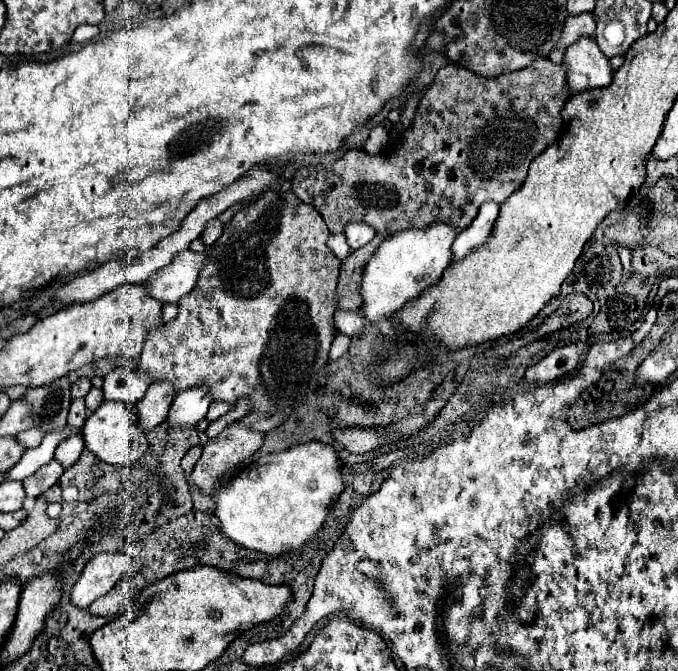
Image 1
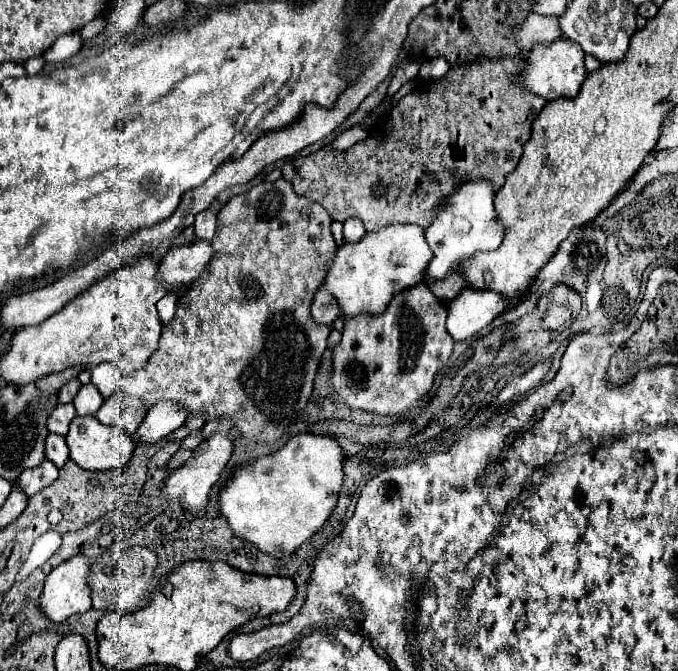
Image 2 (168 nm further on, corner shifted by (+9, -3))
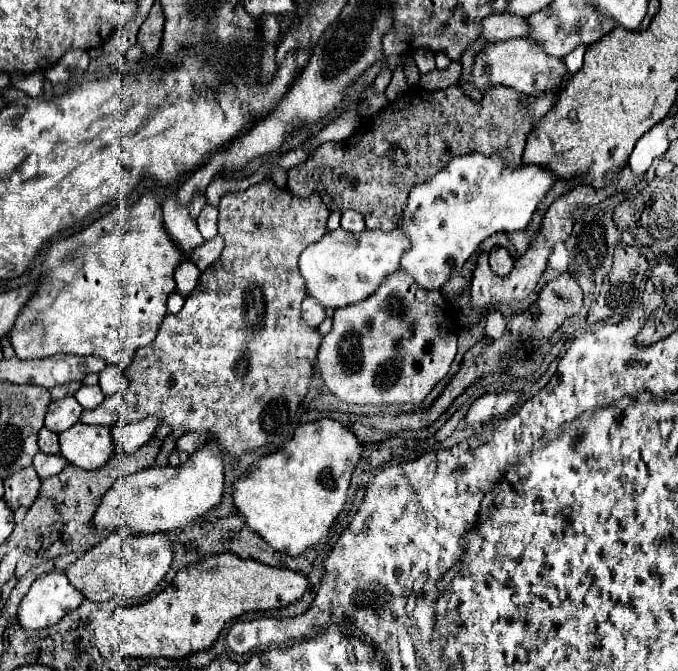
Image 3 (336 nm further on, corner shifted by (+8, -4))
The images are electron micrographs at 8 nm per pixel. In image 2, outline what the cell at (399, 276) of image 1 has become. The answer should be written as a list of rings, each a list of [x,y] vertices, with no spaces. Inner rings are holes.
[[[387,225],[365,233],[359,243],[343,243],[325,277],[325,287],[337,299],[343,317],[381,315],[391,299],[423,281],[431,261],[431,249],[425,241],[425,229],[419,225]]]

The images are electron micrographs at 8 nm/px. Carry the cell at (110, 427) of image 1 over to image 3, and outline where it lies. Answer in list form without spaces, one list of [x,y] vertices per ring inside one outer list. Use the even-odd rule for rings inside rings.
[[[76,422],[60,434],[60,452],[68,464],[84,470],[96,470],[116,452],[116,446],[112,444],[112,430],[108,426]]]

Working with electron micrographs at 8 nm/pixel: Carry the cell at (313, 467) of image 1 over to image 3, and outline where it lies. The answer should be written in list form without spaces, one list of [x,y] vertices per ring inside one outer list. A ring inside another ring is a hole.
[[[320,418],[316,422],[300,424],[294,430],[292,440],[282,450],[262,456],[258,462],[252,464],[252,470],[248,474],[234,482],[234,504],[240,510],[240,514],[244,514],[246,524],[254,532],[258,532],[268,544],[272,544],[272,548],[290,556],[298,556],[306,548],[316,546],[322,538],[326,538],[332,522],[342,512],[342,506],[348,496],[350,476],[360,460],[360,454],[362,444],[348,426],[332,418]]]

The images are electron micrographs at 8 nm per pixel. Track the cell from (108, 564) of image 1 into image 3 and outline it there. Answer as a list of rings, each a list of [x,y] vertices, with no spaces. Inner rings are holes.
[[[54,570],[48,572],[44,576],[40,576],[28,590],[28,594],[22,598],[20,606],[18,606],[18,622],[24,630],[42,630],[48,626],[54,626],[56,622],[60,622],[68,612],[76,610],[78,604],[82,602],[82,594],[68,582],[66,574]]]

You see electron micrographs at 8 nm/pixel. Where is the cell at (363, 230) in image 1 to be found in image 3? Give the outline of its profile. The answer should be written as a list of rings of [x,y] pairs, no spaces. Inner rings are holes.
[[[356,210],[342,212],[342,228],[350,232],[362,232],[364,230],[364,218]]]

